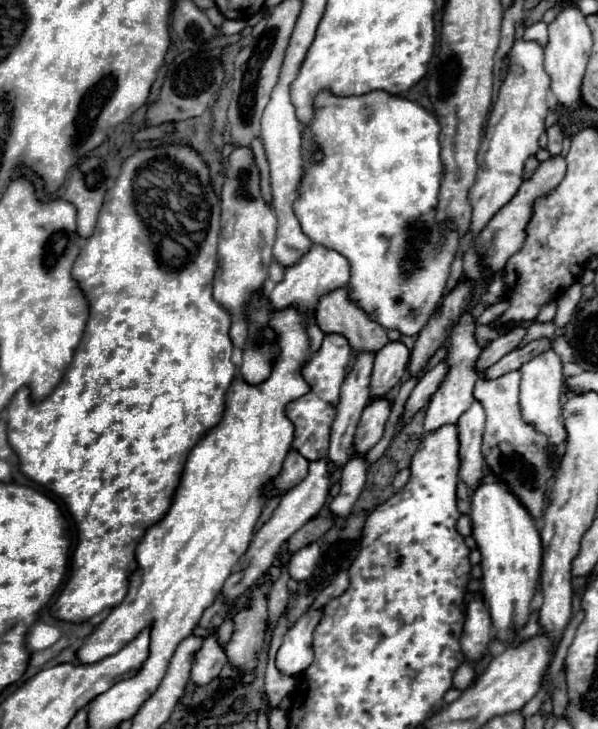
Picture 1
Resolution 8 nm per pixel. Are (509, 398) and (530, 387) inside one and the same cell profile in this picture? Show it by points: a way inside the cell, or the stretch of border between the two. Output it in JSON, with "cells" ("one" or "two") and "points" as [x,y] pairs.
{"cells":"two","points":[[520,370],[519,404],[521,418],[524,418],[525,422],[531,424],[537,432],[544,434],[548,438],[549,446],[553,450]]}

